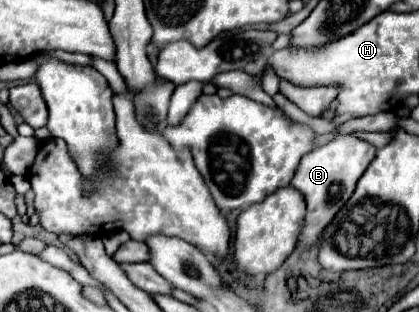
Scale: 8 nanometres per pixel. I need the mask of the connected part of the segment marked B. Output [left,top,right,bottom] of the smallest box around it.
[290,134,376,248]

